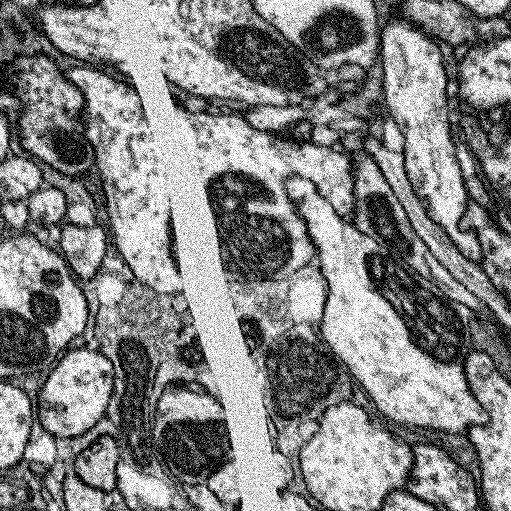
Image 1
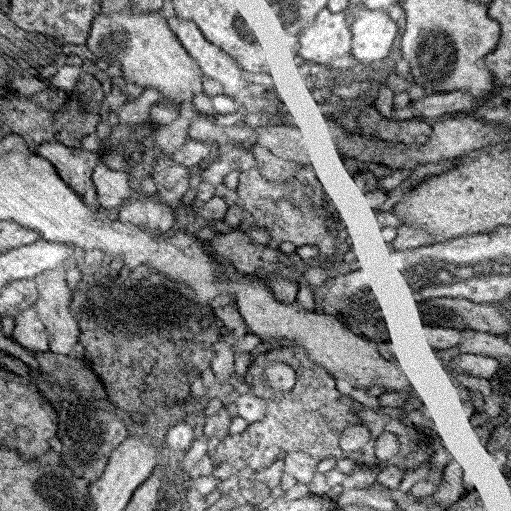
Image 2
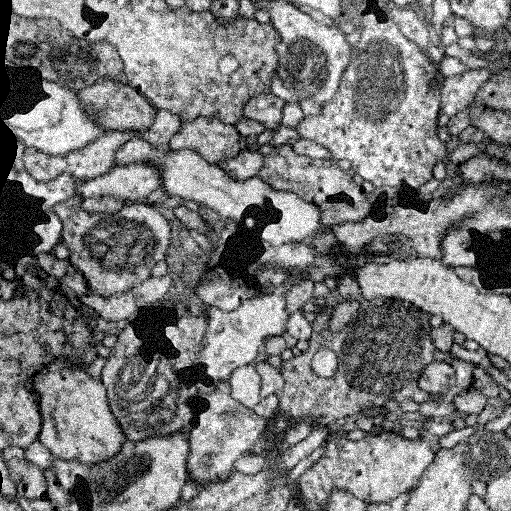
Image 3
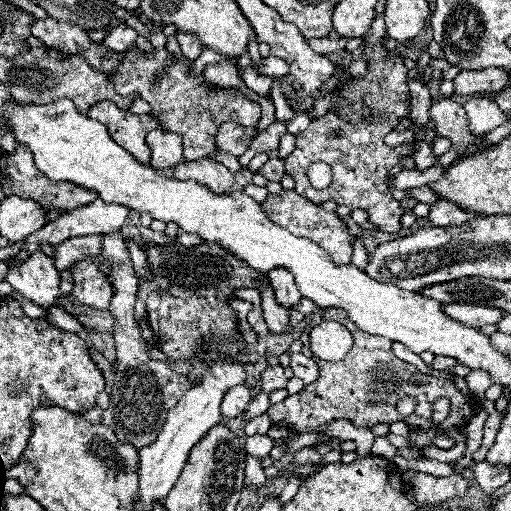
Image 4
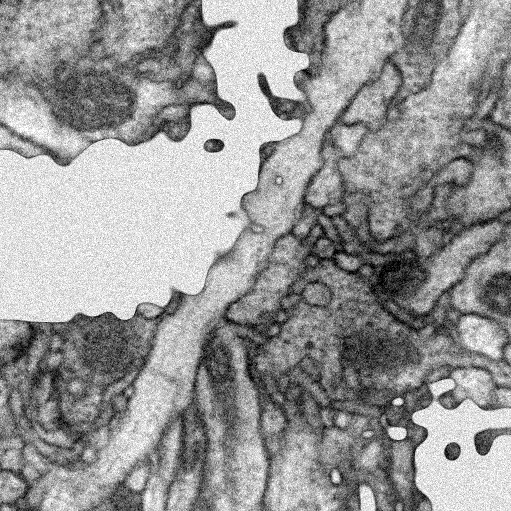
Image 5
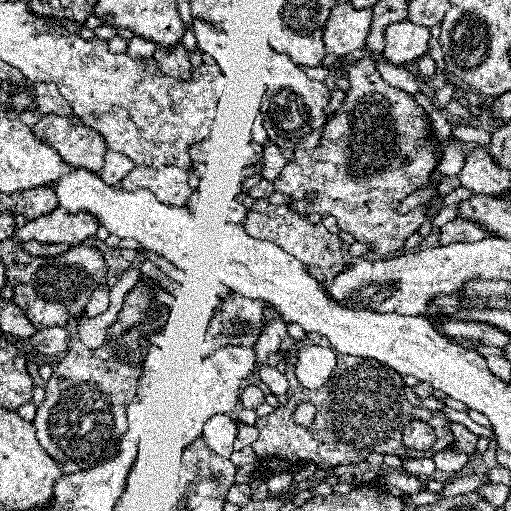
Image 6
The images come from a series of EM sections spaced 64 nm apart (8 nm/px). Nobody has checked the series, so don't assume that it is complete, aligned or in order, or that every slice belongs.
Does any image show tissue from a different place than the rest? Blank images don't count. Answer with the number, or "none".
1

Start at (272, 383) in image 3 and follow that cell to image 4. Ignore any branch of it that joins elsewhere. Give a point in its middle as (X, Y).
(259, 425)

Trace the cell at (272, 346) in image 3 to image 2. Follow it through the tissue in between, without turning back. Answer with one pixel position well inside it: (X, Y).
(218, 425)

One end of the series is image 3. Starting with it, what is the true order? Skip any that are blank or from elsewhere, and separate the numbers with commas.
3, 6, 5, 4, 2

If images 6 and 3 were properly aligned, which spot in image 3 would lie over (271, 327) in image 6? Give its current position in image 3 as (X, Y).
(298, 276)

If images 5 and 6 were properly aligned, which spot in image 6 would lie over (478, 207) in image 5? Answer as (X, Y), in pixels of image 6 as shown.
(176, 31)

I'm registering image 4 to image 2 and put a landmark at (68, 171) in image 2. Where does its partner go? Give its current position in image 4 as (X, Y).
(122, 133)

